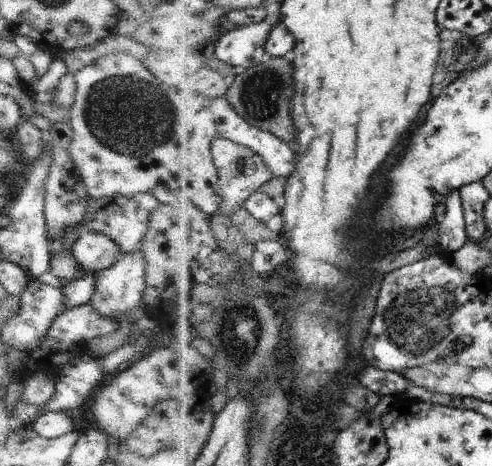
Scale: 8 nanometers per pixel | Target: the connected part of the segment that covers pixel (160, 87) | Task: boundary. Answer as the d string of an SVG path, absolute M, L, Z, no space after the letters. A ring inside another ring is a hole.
M110 52L107 55L101 56L98 60L95 60L93 64L89 64L87 68L83 68L83 70L77 72L77 74L75 74L75 81L77 83L75 102L73 102L69 110L70 126L73 132L70 154L71 159L75 162L75 167L79 168L79 172L81 172L81 181L83 182L88 197L95 198L95 200L101 200L101 198L114 199L115 197L132 198L137 194L160 192L166 197L176 199L181 204L201 208L209 216L214 217L215 215L221 215L221 206L224 202L222 198L222 183L219 170L214 160L214 142L221 137L247 146L251 153L256 156L261 156L266 164L270 166L275 177L289 178L293 175L293 172L295 172L295 166L297 166L297 164L295 164L295 148L293 148L293 145L283 141L273 132L265 131L264 129L250 124L226 97L211 98L202 96L198 89L192 92L190 89L183 90L165 84L163 81L159 80L159 78L155 78L155 76L143 66L143 62L131 54L113 54L113 52Z

